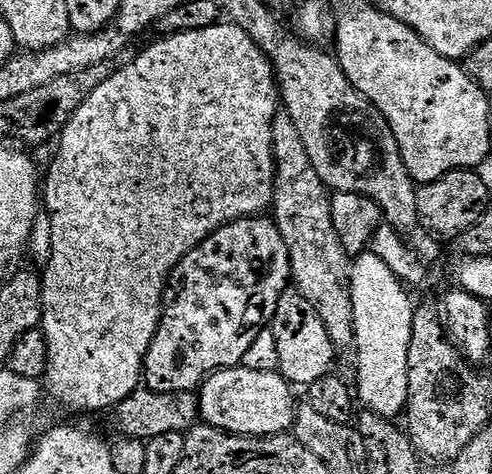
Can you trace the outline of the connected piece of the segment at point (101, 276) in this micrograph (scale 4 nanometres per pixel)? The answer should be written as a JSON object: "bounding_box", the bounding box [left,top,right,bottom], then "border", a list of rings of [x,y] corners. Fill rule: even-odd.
{"bounding_box":[40,24,280,410],"border":[[[217,24],[208,28],[200,28],[199,31],[184,30],[181,33],[171,33],[169,36],[159,37],[159,42],[154,42],[135,62],[127,64],[123,70],[115,69],[110,79],[98,86],[92,92],[92,96],[88,96],[88,100],[84,100],[84,104],[80,104],[80,108],[70,118],[70,123],[60,132],[59,156],[56,165],[53,167],[54,179],[50,182],[50,191],[45,191],[44,204],[50,208],[48,221],[50,223],[50,235],[48,243],[50,243],[50,275],[44,278],[42,288],[42,321],[40,329],[48,340],[47,356],[50,357],[50,369],[48,371],[48,379],[54,385],[54,394],[67,406],[70,410],[106,410],[116,408],[127,398],[132,396],[134,391],[139,389],[144,382],[144,367],[146,364],[146,353],[152,344],[152,340],[158,331],[158,324],[162,320],[164,313],[164,297],[162,293],[166,290],[166,281],[171,281],[172,275],[175,273],[176,267],[195,246],[199,246],[204,239],[209,238],[214,231],[220,227],[235,222],[238,218],[253,218],[262,216],[273,207],[276,201],[276,139],[274,137],[274,123],[280,117],[280,87],[278,80],[274,74],[274,66],[270,63],[265,52],[254,42],[252,36],[248,32],[244,32],[239,26],[233,24]]]}

